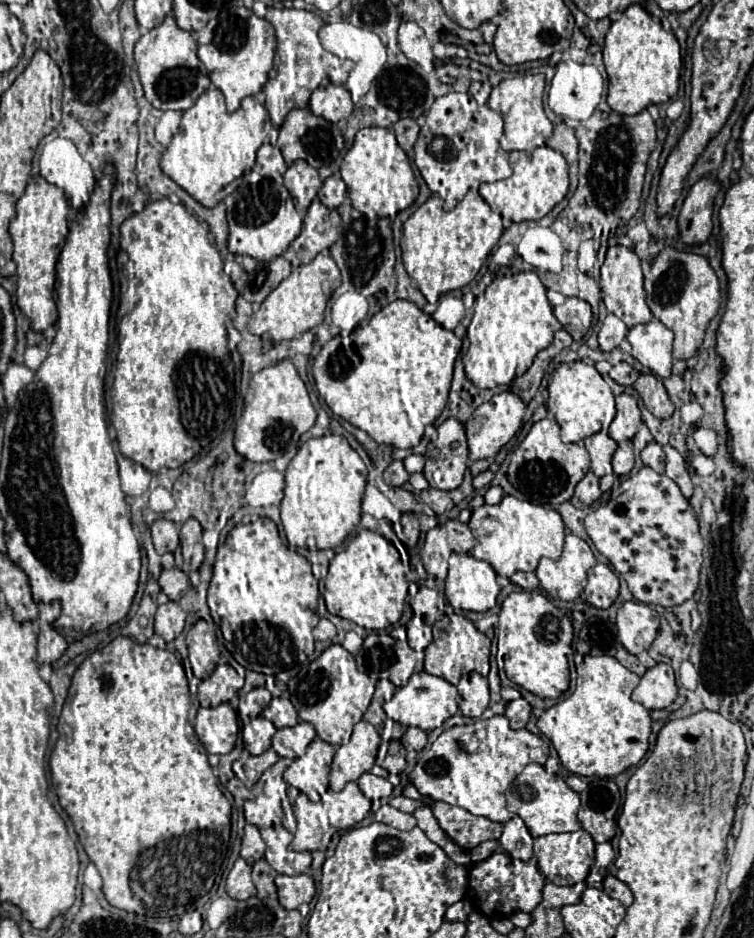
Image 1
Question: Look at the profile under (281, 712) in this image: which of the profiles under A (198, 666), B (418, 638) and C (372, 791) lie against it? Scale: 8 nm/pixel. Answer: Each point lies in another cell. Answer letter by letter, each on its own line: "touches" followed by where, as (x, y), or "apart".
A: apart
B: apart
C: apart

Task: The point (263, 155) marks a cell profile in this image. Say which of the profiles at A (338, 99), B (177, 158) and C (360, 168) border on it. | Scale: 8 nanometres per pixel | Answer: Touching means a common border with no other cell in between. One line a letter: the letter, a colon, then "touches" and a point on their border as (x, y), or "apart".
A: apart
B: touches (256, 153)
C: apart

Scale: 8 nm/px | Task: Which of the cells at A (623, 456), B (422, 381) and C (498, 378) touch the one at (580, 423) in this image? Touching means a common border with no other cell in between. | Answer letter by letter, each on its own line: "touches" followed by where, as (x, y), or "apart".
A: apart
B: apart
C: apart

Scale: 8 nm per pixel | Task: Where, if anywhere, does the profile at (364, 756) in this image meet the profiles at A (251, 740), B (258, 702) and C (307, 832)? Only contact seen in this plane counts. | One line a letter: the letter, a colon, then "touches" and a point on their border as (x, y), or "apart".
A: apart
B: apart
C: touches (342, 787)

